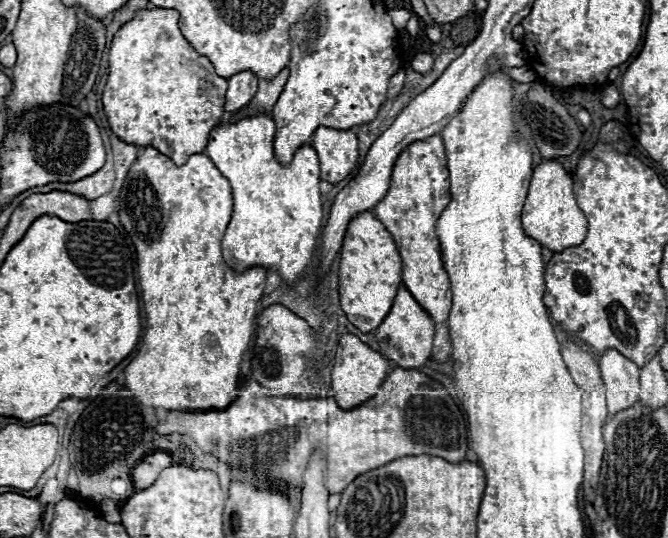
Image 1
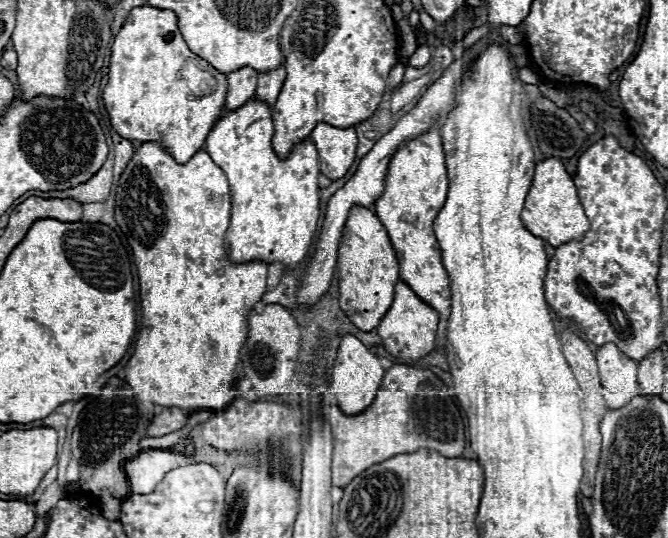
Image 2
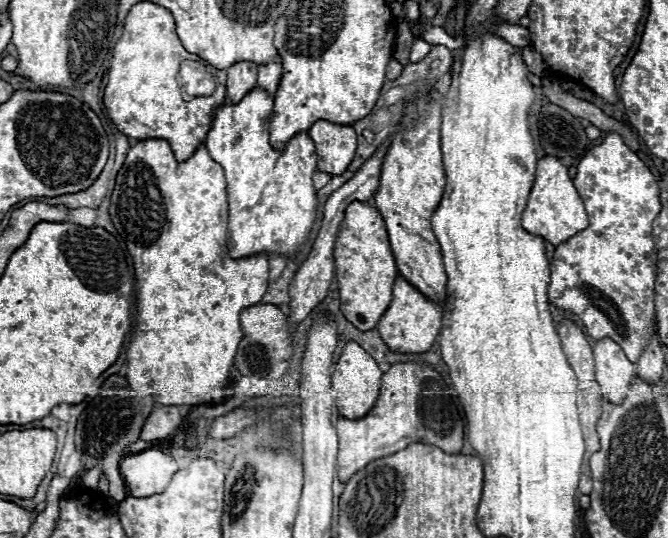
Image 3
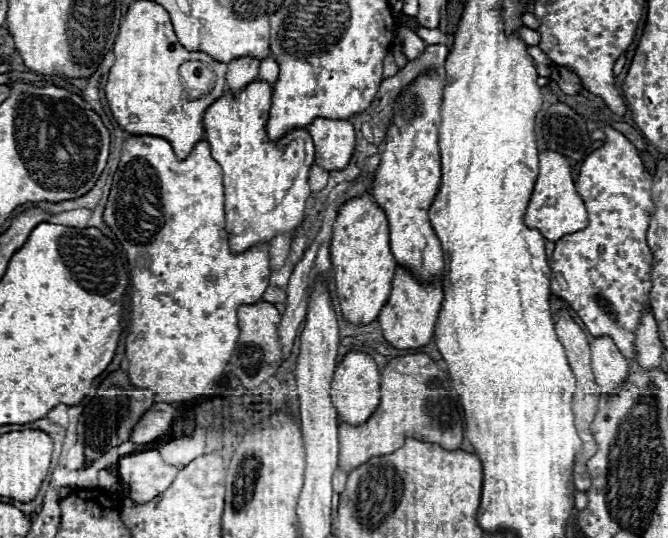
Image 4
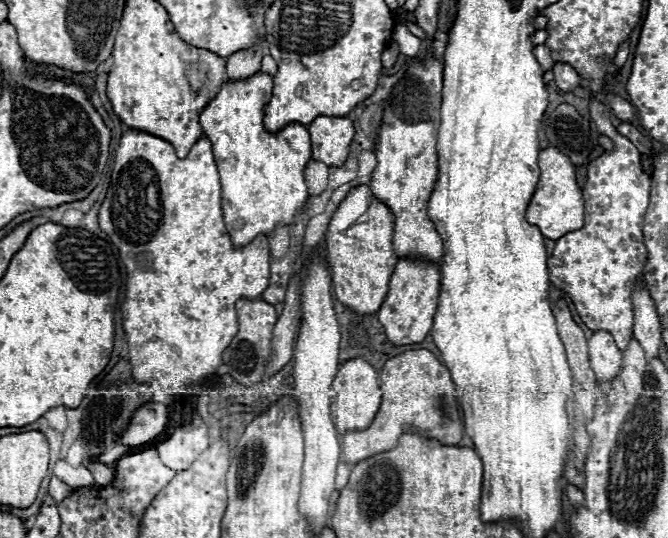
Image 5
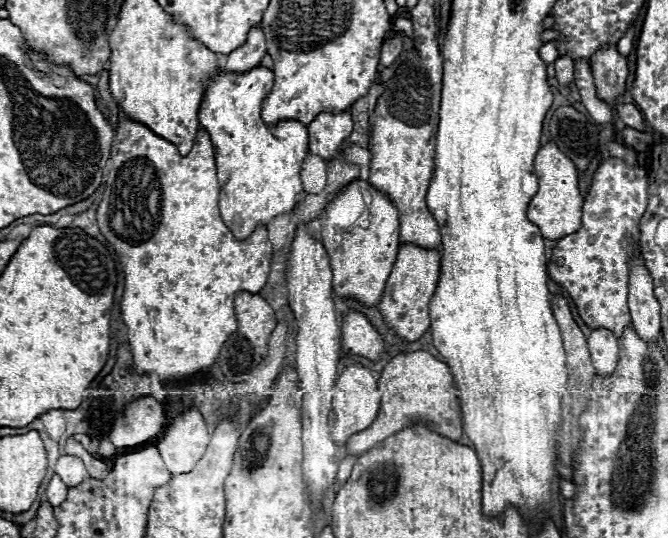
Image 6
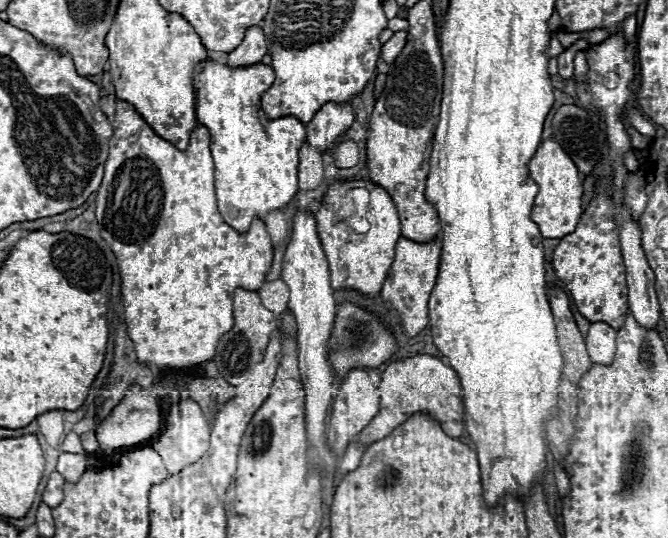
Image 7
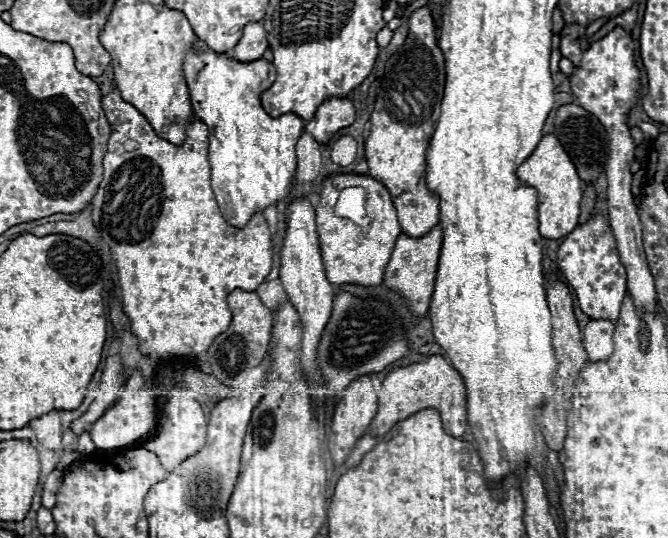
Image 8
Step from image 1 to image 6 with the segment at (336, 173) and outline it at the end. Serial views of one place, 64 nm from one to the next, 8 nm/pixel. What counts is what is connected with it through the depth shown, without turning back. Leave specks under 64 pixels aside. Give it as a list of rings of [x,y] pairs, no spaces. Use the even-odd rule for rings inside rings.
[[[348,110],[344,112],[320,112],[310,124],[310,152],[322,156],[324,160],[332,160],[340,156],[344,140],[352,132],[352,116]]]

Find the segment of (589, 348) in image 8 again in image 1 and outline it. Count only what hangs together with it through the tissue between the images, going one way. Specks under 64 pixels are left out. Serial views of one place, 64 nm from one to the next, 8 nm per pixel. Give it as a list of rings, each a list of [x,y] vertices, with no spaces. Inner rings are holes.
[[[614,348],[602,352],[598,364],[606,390],[608,414],[616,414],[620,410],[630,408],[638,400],[640,368]]]

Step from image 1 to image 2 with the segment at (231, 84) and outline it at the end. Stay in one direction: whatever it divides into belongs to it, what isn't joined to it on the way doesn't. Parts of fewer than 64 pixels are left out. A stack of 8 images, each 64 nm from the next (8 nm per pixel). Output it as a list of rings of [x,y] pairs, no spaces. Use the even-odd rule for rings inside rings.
[[[250,66],[238,68],[228,74],[226,110],[234,110],[234,108],[242,106],[246,100],[250,100],[256,94],[256,76],[258,76],[258,72]]]

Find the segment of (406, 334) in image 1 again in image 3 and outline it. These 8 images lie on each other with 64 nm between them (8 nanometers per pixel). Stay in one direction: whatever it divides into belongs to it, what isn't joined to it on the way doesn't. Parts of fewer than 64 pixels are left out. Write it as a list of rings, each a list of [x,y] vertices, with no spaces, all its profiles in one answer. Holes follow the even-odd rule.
[[[396,276],[394,282],[394,294],[388,310],[382,314],[378,322],[378,330],[382,340],[388,344],[390,350],[400,354],[422,354],[430,350],[434,338],[440,332],[442,326],[442,304],[434,302],[432,298],[424,296],[416,286],[412,286],[404,276]]]

